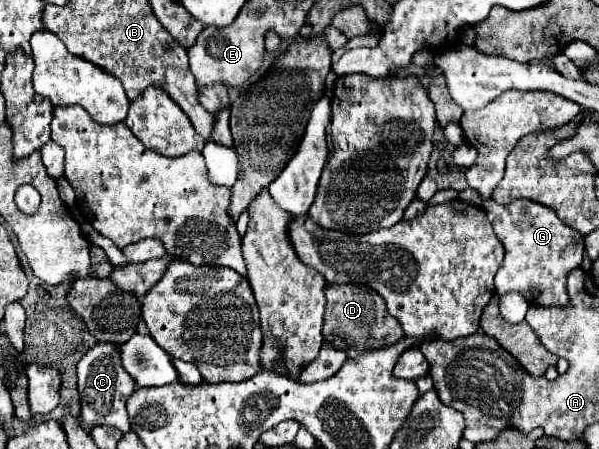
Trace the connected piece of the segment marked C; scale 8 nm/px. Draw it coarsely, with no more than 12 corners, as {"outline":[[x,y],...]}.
{"outline":[[98,343],[78,361],[82,423],[130,431],[136,389],[120,349]]}

